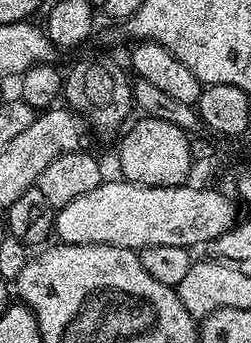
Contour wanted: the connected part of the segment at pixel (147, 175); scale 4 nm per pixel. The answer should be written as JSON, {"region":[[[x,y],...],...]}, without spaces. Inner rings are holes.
{"region":[[[144,116],[138,119],[133,127],[130,125],[124,131],[125,139],[122,140],[121,151],[117,154],[117,162],[121,165],[120,177],[137,186],[150,186],[151,188],[186,185],[190,181],[189,173],[195,169],[189,147],[190,135],[183,128],[176,127],[167,120]]]}

